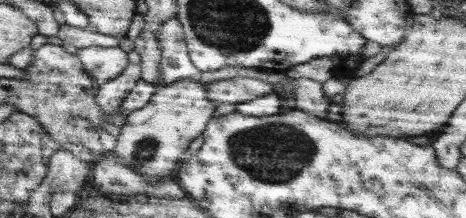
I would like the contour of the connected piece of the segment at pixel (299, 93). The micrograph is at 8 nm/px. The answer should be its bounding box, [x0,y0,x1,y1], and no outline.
[292,78,331,120]

